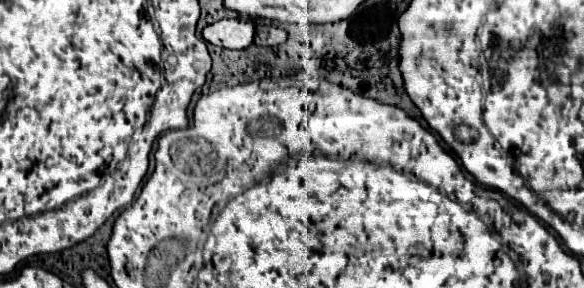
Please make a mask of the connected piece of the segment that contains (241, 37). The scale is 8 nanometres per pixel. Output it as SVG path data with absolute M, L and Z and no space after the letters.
M247 18L219 20L219 22L205 26L201 32L205 42L209 42L213 46L221 46L221 48L231 48L231 50L251 46L253 34L255 34L255 26Z

